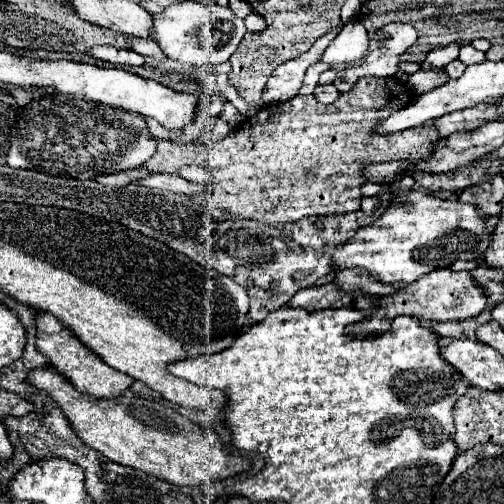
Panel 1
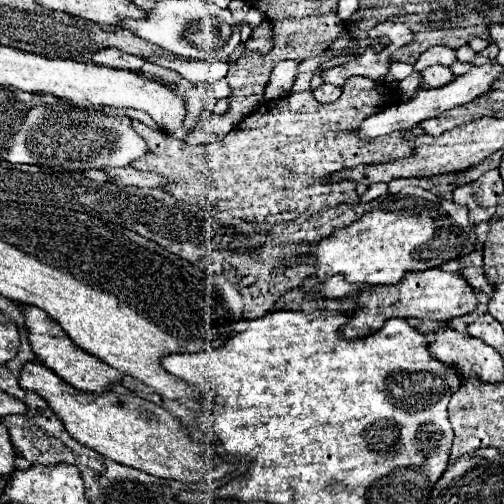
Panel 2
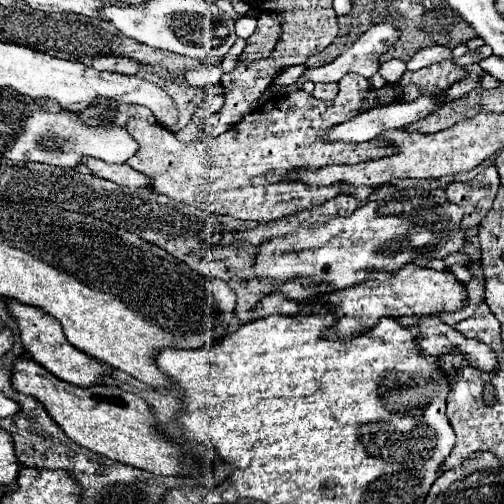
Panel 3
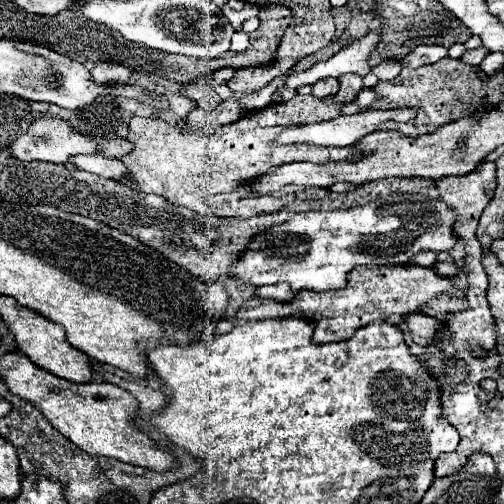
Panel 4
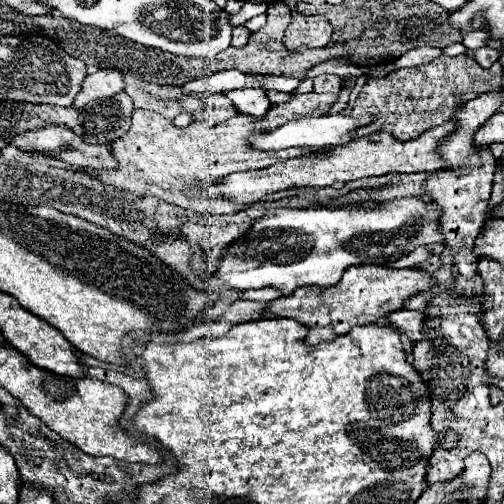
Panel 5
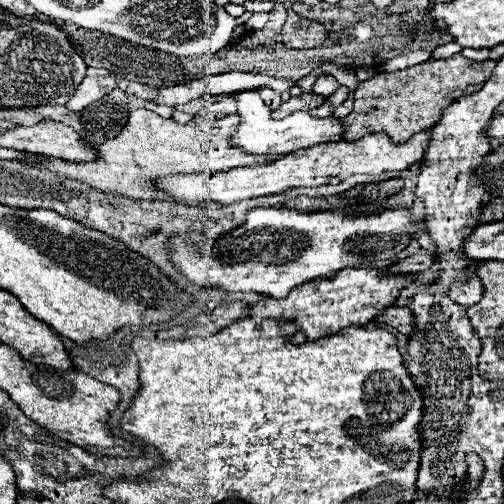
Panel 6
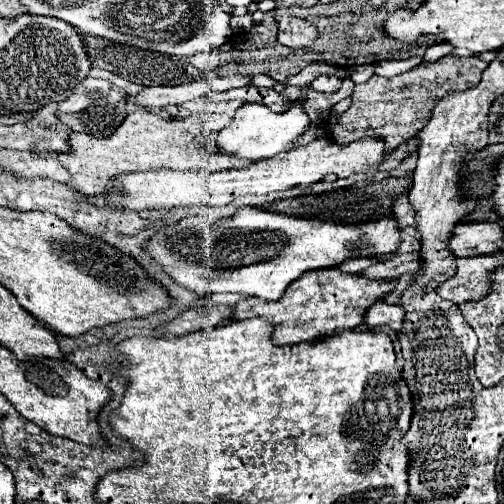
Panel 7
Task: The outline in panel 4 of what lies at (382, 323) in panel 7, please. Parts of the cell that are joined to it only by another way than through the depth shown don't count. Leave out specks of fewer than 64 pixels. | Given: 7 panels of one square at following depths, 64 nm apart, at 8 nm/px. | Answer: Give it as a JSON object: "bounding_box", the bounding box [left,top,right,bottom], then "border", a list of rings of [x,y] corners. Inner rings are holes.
{"bounding_box":[404,312,440,346],"border":[[[412,312],[412,314],[404,316],[404,324],[408,326],[412,340],[420,346],[428,346],[440,330],[440,322],[428,314],[422,314],[422,312]]]}

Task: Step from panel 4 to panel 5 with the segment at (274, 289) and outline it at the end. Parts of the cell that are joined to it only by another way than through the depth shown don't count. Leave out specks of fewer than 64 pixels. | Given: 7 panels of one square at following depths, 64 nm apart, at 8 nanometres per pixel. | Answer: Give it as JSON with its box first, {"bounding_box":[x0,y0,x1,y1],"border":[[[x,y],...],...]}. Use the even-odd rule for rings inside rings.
{"bounding_box":[240,288,282,302],"border":[[[264,288],[264,290],[246,290],[244,294],[240,294],[240,300],[256,300],[256,302],[268,302],[274,298],[280,298],[282,294],[278,294],[272,288]]]}

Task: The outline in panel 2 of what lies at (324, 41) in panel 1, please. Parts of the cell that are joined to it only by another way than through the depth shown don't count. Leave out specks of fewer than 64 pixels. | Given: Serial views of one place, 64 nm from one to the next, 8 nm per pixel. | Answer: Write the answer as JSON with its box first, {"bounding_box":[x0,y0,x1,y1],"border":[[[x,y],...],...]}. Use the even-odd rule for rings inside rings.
{"bounding_box":[264,60,296,100],"border":[[[286,60],[286,62],[280,62],[276,64],[276,68],[272,70],[272,76],[270,76],[270,82],[268,82],[268,88],[264,92],[264,98],[266,100],[276,100],[280,96],[286,96],[290,94],[290,88],[296,80],[296,62],[292,60]]]}

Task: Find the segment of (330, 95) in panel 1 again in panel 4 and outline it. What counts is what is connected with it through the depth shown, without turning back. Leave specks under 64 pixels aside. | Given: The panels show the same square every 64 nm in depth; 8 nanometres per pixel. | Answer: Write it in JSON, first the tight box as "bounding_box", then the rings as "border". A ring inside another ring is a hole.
{"bounding_box":[312,78,338,98],"border":[[[336,78],[318,80],[318,82],[314,84],[314,90],[312,90],[312,94],[314,94],[314,96],[320,96],[320,98],[324,98],[324,96],[328,96],[328,94],[336,94],[336,92],[338,92],[338,80],[336,80]]]}

